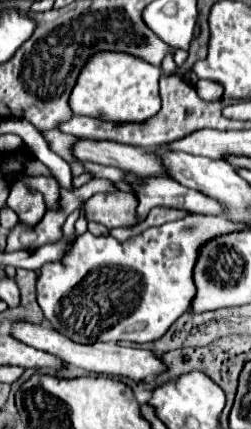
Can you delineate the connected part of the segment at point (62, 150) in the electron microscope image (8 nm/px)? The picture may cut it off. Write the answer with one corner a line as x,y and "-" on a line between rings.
49,129
49,131
41,131
45,141
49,143
51,151
57,153
59,157
63,157
67,163
75,163
79,161
75,155
73,155
73,143
77,143
79,137
73,137
73,135
67,135
67,133
61,133
59,129

